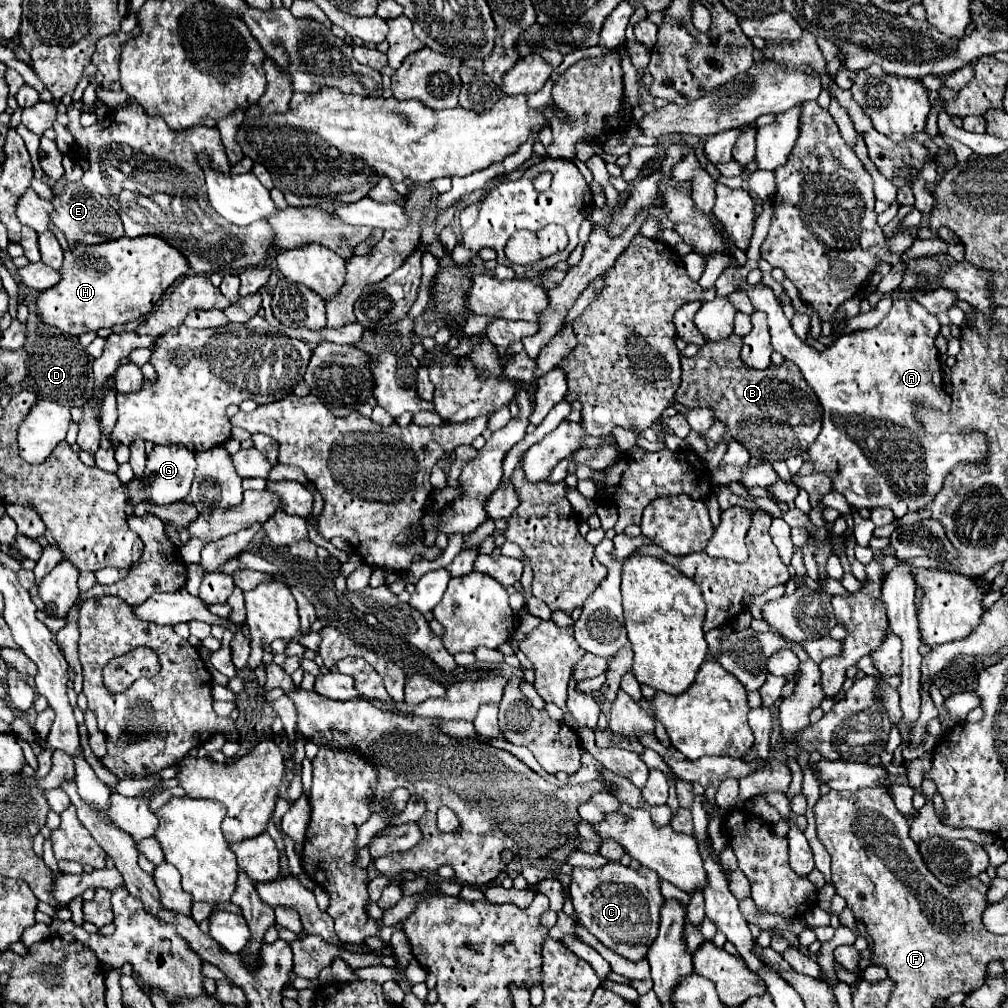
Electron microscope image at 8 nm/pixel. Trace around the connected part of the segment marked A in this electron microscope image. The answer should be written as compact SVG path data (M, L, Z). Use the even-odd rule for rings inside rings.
M743 281L739 291L747 293L755 311L767 313L771 345L777 353L781 353L787 361L793 361L805 381L813 387L821 407L823 407L823 427L821 435L811 443L809 451L803 451L803 461L813 463L813 473L825 473L831 477L831 487L841 493L849 505L853 507L889 507L897 519L901 519L909 511L917 511L925 507L933 497L941 491L941 483L945 475L961 461L985 459L989 455L989 445L985 435L969 433L969 435L927 435L917 427L911 405L921 401L925 405L947 411L951 405L951 397L943 391L943 371L937 357L937 349L933 347L933 339L939 333L939 321L935 315L929 315L925 307L921 307L913 299L893 299L893 307L887 317L873 329L855 331L851 335L841 335L831 347L817 351L801 341L791 321L783 315L783 309L775 297L775 293L765 285L749 285Z

